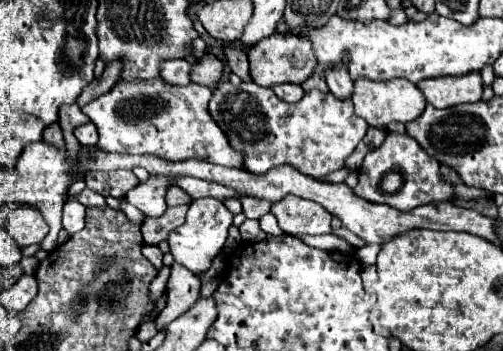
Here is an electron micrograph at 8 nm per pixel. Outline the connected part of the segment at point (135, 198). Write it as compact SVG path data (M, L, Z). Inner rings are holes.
M150 176L146 182L140 182L138 188L130 190L126 194L126 200L136 206L144 216L162 216L166 212L166 202L164 194L166 188L174 184L174 178L166 176Z

